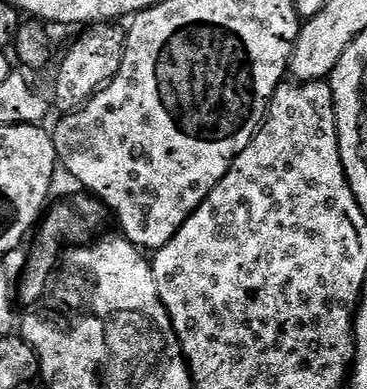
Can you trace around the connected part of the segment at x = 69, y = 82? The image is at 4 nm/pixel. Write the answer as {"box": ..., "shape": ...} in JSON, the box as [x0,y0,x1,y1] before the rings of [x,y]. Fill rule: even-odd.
{"box":[53,21,127,112],"shape":[[[115,21],[88,26],[84,30],[87,32],[64,53],[59,72],[55,75],[55,95],[53,91],[53,103],[58,110],[60,107],[60,112],[80,111],[121,69],[127,48],[127,32],[119,26]]]}

